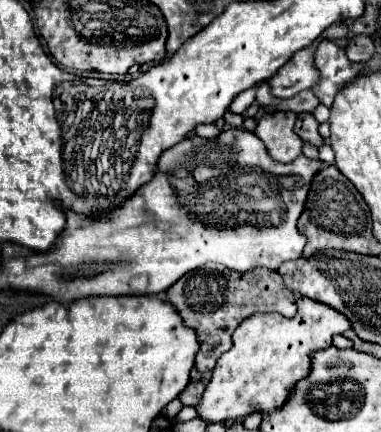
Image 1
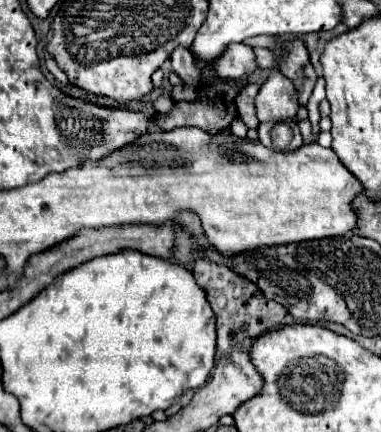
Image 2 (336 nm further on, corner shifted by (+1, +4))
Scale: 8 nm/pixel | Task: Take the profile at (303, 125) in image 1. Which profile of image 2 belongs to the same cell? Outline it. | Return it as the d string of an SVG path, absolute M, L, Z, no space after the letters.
M291 41L287 43L287 51L281 53L281 73L293 81L297 93L299 93L299 105L307 105L317 75L313 65L309 63L309 53L301 41Z

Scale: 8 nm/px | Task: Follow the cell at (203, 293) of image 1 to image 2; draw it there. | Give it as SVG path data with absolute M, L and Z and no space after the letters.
M197 259L193 263L193 277L197 285L207 293L207 301L217 319L217 351L221 355L239 349L247 341L259 337L261 333L281 329L289 319L289 311L279 305L277 301L267 299L255 283L245 279L243 275L235 273L227 265L213 263L209 259Z

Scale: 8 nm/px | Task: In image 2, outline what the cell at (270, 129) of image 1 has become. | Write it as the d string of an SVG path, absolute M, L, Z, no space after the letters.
M273 71L261 85L255 97L255 107L261 123L295 119L295 113L299 109L295 87L279 71Z

